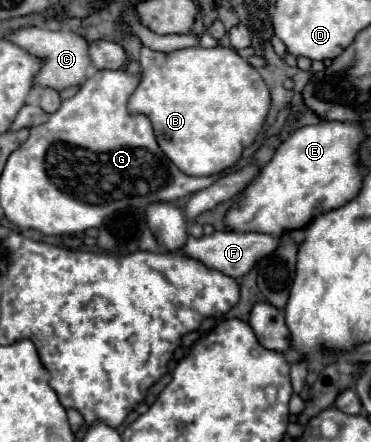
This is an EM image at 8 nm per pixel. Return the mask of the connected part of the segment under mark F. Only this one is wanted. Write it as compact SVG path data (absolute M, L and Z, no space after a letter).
M214 232L210 236L202 236L202 238L194 238L188 236L186 244L182 246L182 250L178 250L184 256L190 256L198 262L202 262L204 266L218 270L230 278L242 278L256 260L260 260L262 256L270 254L274 248L278 246L278 238L270 236L270 234L258 234L258 232Z

